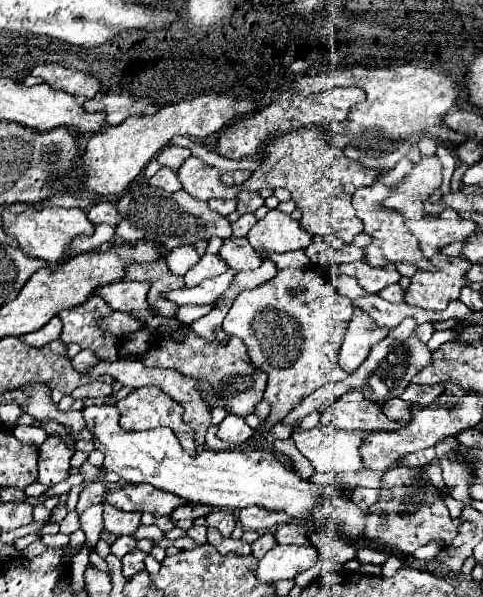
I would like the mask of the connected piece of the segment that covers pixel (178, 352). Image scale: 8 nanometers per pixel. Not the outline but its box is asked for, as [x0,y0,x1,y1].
[140,328,266,418]

